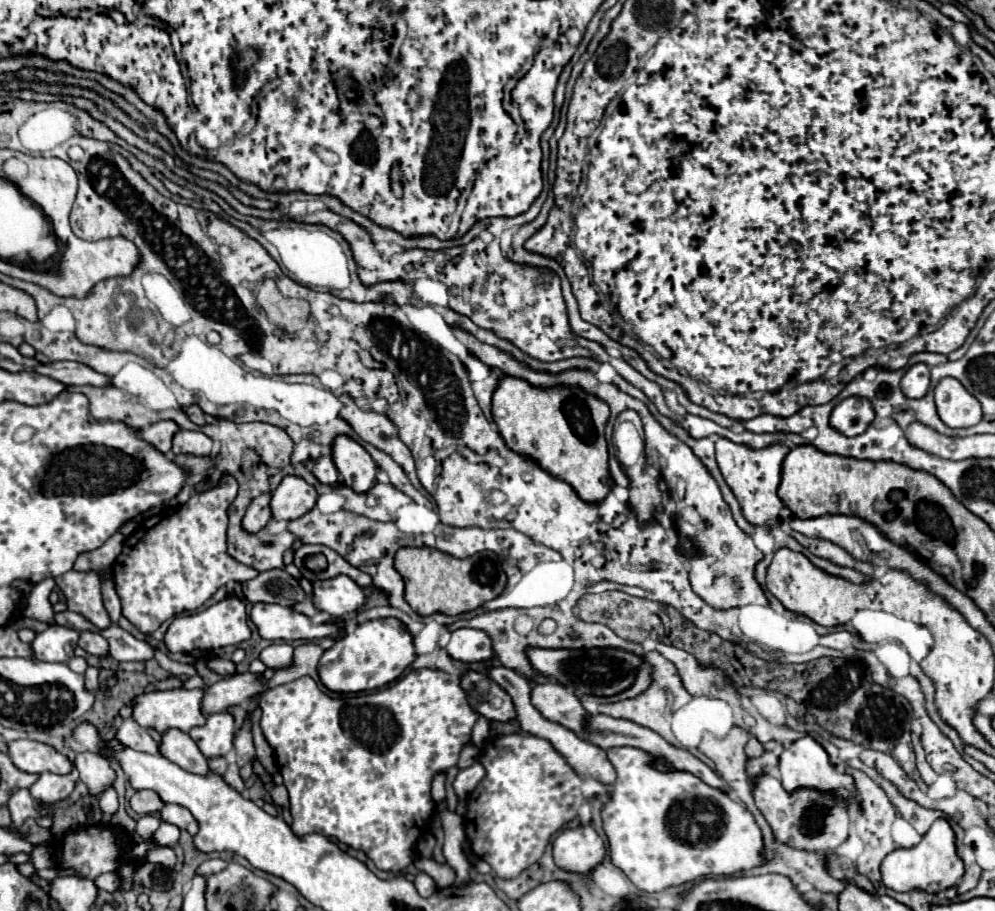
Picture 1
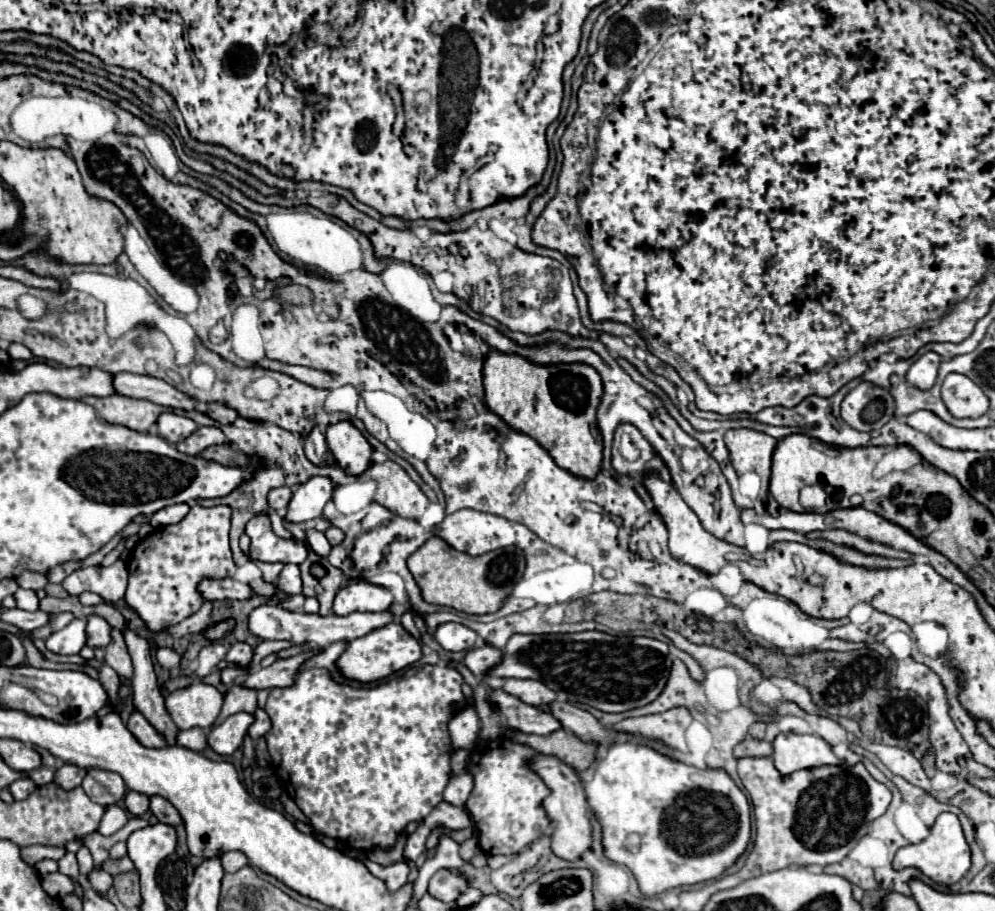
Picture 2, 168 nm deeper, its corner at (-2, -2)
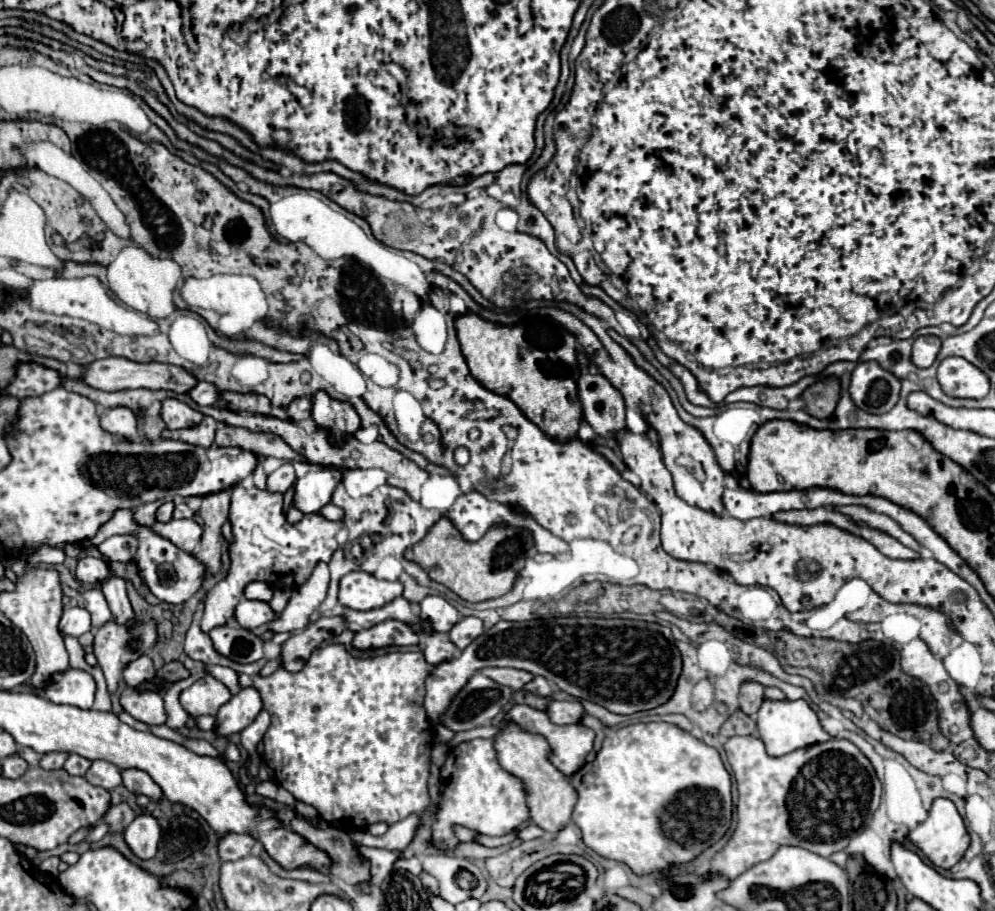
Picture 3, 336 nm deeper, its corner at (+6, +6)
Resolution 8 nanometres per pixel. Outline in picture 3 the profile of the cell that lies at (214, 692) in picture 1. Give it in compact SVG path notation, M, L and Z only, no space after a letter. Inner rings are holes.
M337 614L319 618L317 622L309 624L303 632L293 634L287 642L281 644L281 668L287 672L299 672L317 646L339 636L343 630L345 622Z

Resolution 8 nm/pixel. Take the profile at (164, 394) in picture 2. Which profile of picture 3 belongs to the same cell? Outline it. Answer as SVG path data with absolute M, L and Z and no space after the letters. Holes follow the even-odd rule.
M197 382L189 392L187 392L199 406L213 406L219 400L219 392L213 384L207 382Z

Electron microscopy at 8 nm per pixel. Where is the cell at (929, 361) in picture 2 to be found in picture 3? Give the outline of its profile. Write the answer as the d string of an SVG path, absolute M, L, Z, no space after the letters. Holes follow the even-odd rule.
M919 336L913 342L913 352L911 352L911 362L917 368L929 368L935 362L935 356L941 348L941 340L937 336Z

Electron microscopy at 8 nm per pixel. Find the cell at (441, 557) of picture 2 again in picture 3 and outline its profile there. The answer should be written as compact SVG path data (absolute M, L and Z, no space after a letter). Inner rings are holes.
M441 518L431 526L425 538L417 542L417 546L411 546L405 552L405 558L417 562L431 580L447 586L465 602L483 602L499 598L511 590L525 564L525 550L531 546L533 540L527 530L507 526L493 526L479 542L465 542L461 534L457 534L455 526L447 518Z

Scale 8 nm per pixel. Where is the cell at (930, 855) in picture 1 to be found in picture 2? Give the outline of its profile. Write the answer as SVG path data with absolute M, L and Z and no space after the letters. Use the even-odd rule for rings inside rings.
M943 812L935 824L931 826L931 834L923 840L923 842L917 842L917 844L909 844L909 846L903 846L897 854L895 854L895 862L893 866L897 870L901 868L907 868L907 866L915 866L919 868L925 876L929 876L931 880L939 882L939 884L945 884L945 886L951 886L955 882L959 882L969 866L971 866L971 850L969 850L969 844L965 842L965 836L963 836L963 830L961 830L961 822L955 814L951 812Z

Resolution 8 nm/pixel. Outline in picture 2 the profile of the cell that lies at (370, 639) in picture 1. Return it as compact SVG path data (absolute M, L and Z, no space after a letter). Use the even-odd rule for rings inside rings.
M391 622L389 626L383 626L381 630L373 630L373 634L367 634L365 638L357 638L349 642L347 650L339 658L339 668L343 676L357 680L357 682L373 682L381 680L397 670L403 670L417 662L421 658L421 644L415 640L401 624Z

